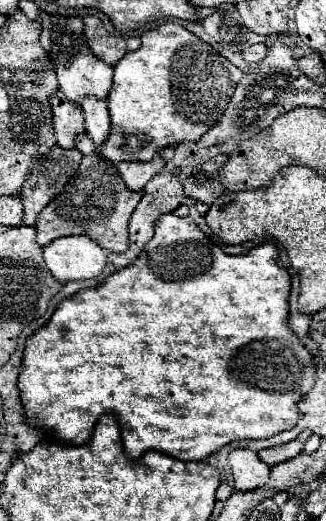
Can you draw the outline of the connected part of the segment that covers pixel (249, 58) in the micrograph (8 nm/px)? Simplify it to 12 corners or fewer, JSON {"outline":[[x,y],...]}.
{"outline":[[259,43],[244,50],[248,64],[266,57],[268,47]]}

